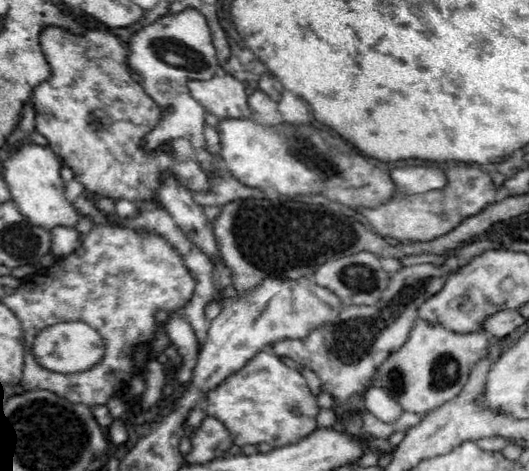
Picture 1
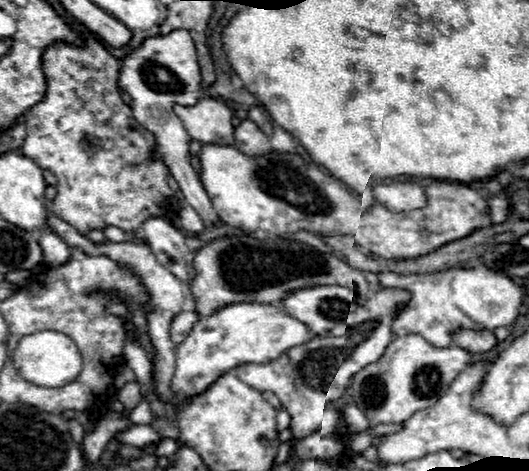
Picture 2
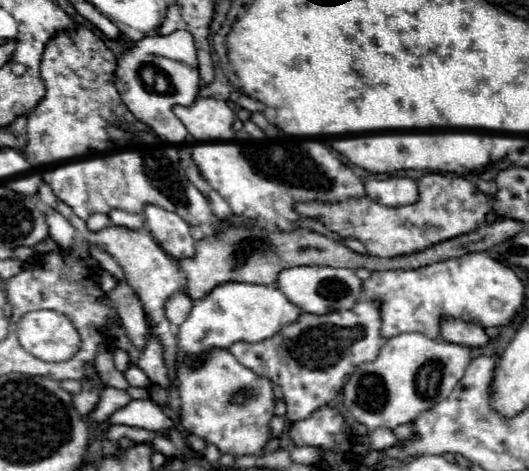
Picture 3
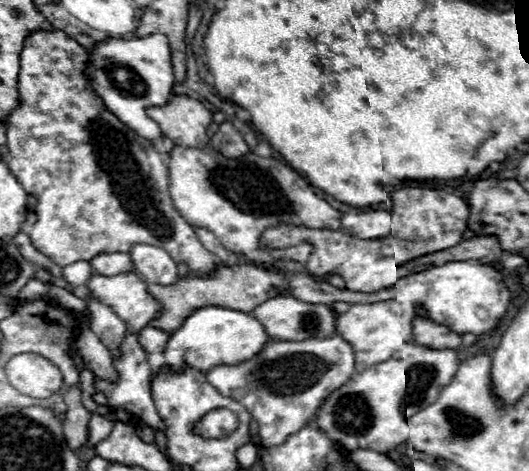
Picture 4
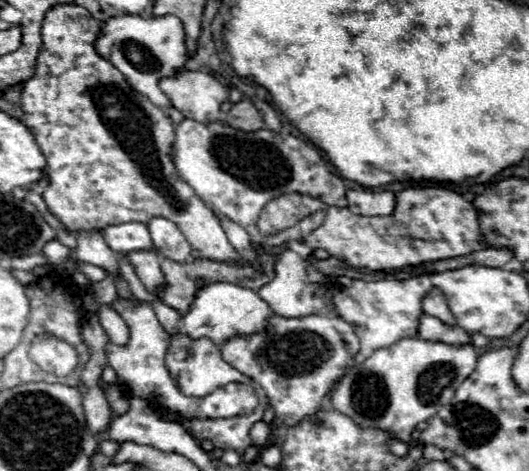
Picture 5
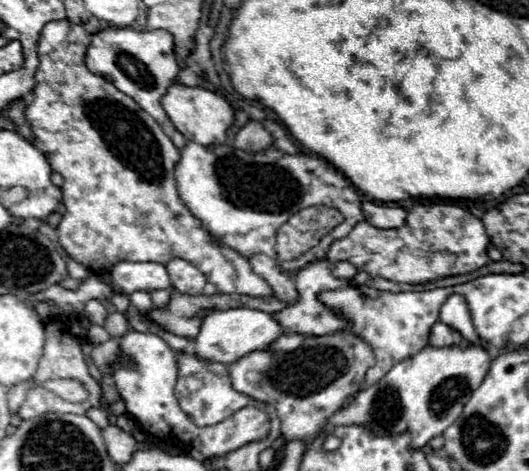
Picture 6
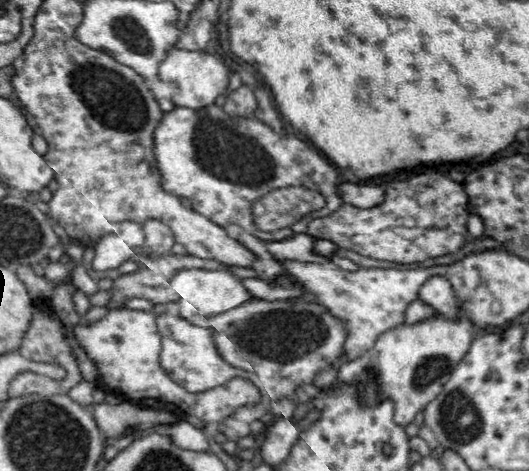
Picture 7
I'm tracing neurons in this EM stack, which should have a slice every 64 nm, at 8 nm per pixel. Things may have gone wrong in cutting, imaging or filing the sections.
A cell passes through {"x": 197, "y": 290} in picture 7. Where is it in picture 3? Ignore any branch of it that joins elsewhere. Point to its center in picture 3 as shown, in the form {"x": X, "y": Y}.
{"x": 232, "y": 313}

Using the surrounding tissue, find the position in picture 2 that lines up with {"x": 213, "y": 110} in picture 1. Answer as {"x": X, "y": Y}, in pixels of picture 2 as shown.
{"x": 201, "y": 142}

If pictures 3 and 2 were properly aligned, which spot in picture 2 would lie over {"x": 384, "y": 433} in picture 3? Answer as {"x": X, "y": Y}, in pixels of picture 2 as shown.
{"x": 386, "y": 428}

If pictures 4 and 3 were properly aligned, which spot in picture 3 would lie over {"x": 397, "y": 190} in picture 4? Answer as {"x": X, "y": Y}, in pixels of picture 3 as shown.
{"x": 418, "y": 174}

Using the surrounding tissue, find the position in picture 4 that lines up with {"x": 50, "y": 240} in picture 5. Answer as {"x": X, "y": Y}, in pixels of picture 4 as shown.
{"x": 31, "y": 277}

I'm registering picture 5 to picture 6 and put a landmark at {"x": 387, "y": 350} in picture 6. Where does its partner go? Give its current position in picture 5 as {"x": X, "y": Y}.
{"x": 364, "y": 335}

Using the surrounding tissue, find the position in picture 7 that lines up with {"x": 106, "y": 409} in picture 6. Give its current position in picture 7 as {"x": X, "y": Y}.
{"x": 93, "y": 385}

